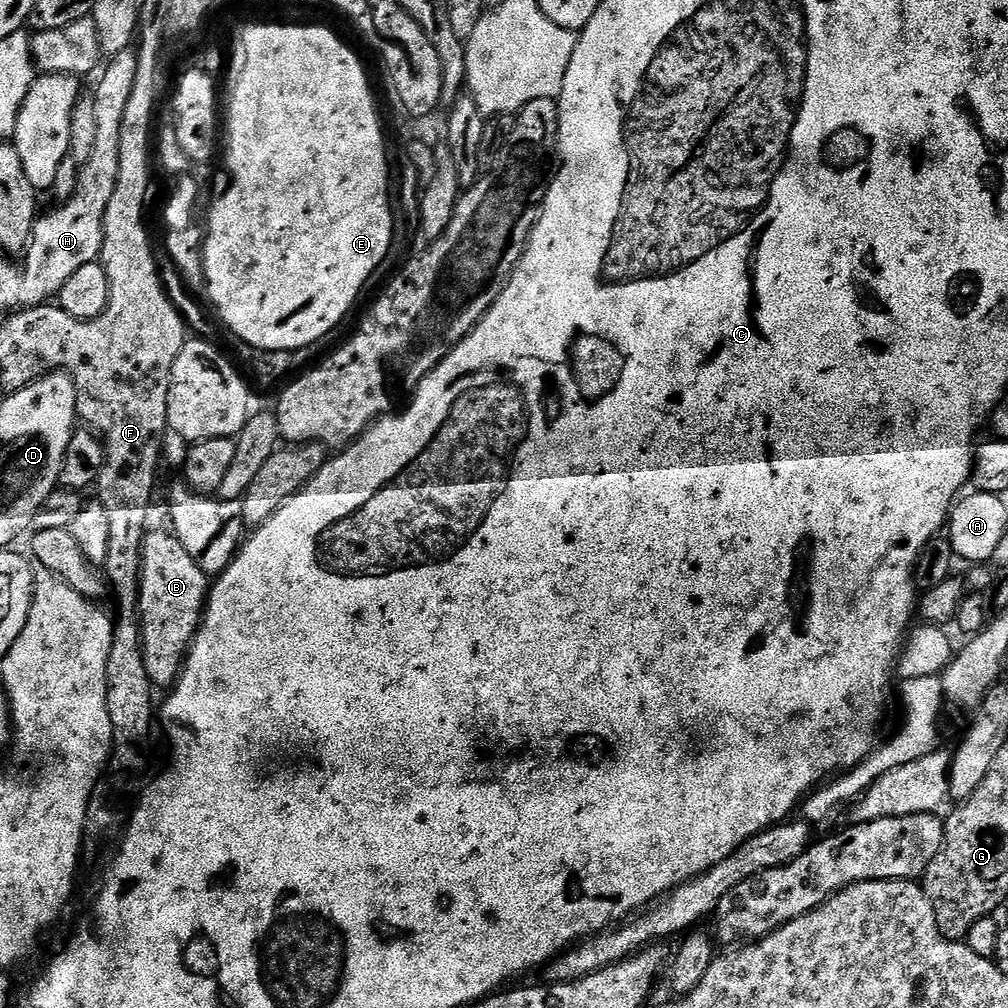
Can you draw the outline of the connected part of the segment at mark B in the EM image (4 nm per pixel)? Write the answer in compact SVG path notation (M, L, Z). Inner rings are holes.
M149 531L144 538L144 570L140 575L140 629L144 643L146 674L150 674L152 683L157 689L171 689L180 679L180 669L184 667L192 639L196 637L196 632L204 621L204 609L208 602L209 591L210 578L200 569L198 562L190 558L184 543L171 531Z

